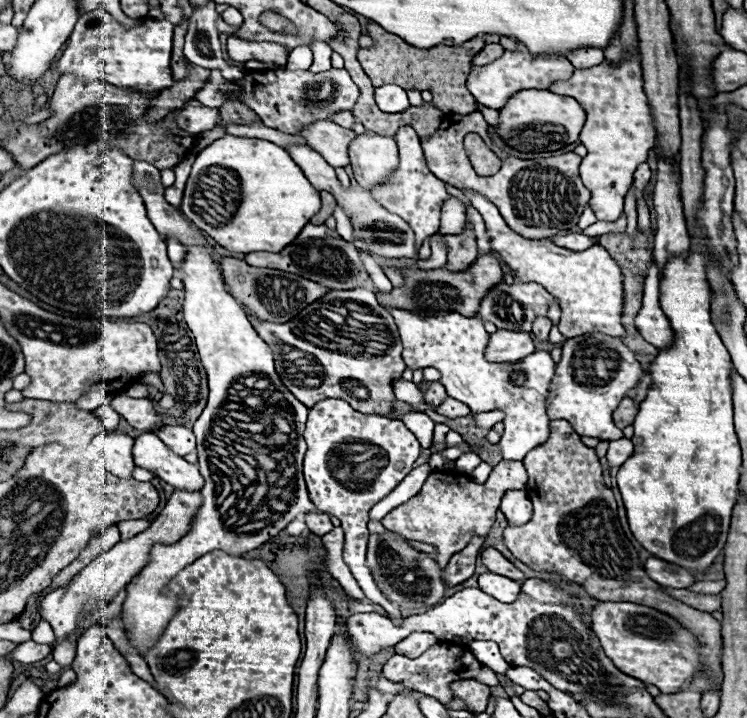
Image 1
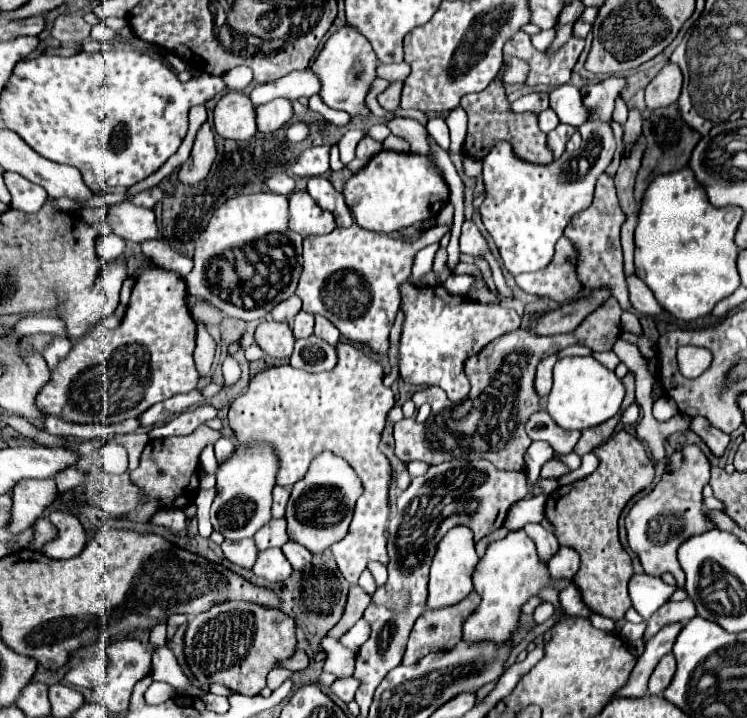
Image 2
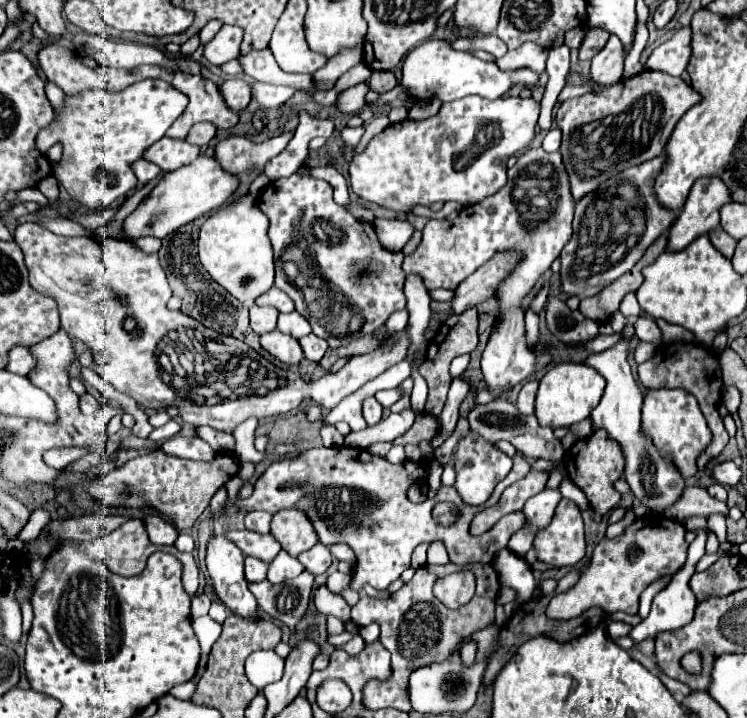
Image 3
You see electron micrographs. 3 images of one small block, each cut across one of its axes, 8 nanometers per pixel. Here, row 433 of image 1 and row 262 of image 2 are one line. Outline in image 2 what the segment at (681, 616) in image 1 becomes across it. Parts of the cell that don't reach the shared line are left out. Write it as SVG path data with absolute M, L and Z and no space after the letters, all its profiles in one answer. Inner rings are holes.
M568 238L556 242L556 254L552 262L538 272L516 276L516 284L538 296L548 296L556 302L570 302L582 292L582 284L576 278L576 250Z

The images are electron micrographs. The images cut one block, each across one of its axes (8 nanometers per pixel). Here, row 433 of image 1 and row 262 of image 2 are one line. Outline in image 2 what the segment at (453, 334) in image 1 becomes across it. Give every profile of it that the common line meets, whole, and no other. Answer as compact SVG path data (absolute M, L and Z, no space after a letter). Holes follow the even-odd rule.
M608 78L600 84L586 84L586 86L580 88L584 104L594 110L592 120L580 126L582 146L574 152L566 150L564 156L556 158L548 166L532 166L532 162L524 162L522 158L516 158L516 154L512 154L512 146L508 146L508 142L498 142L490 150L490 154L484 156L482 178L484 178L486 194L484 194L482 206L480 206L480 216L482 216L482 220L500 220L500 232L492 230L490 234L494 238L496 246L502 250L500 256L502 256L504 266L510 274L518 276L522 272L536 272L536 270L542 270L544 266L548 266L548 262L554 256L554 244L564 234L564 228L568 226L568 222L572 222L572 218L580 210L586 210L592 204L596 180L608 168L608 164L612 162L614 152L618 148L616 140L612 136L612 130L608 126L608 120L612 118L614 98L622 92L624 84L626 84L624 78Z

